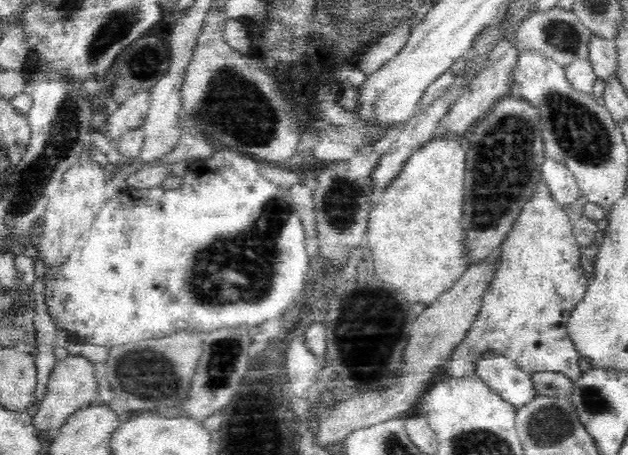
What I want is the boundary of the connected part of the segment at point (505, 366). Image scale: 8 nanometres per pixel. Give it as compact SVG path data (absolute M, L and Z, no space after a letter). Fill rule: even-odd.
M486 352L477 363L476 377L487 384L502 400L509 402L516 410L528 404L536 396L532 375L504 356Z

